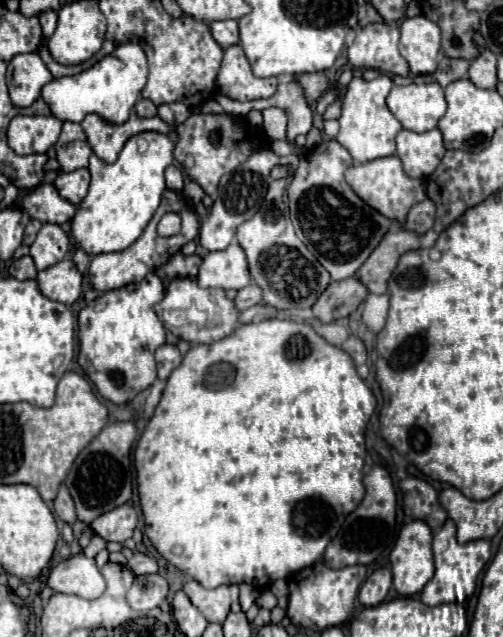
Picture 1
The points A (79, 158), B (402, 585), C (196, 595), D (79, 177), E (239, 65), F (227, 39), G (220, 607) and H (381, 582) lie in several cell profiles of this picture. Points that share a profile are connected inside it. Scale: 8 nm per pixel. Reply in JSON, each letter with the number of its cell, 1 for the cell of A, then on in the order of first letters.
{"A":1,"B":2,"C":3,"D":4,"E":5,"F":6,"G":3,"H":7}

